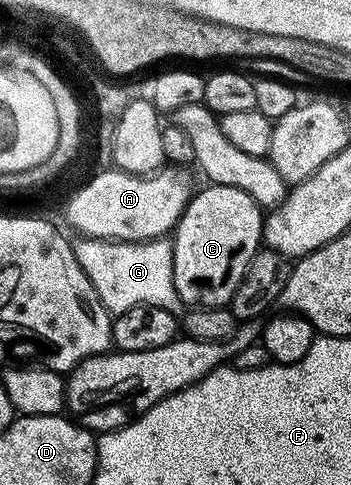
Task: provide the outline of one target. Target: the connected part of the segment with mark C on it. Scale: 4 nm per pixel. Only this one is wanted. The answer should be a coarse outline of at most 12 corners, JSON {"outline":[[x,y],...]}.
{"outline":[[208,183],[174,228],[185,308],[231,304],[261,250],[254,197]]}

